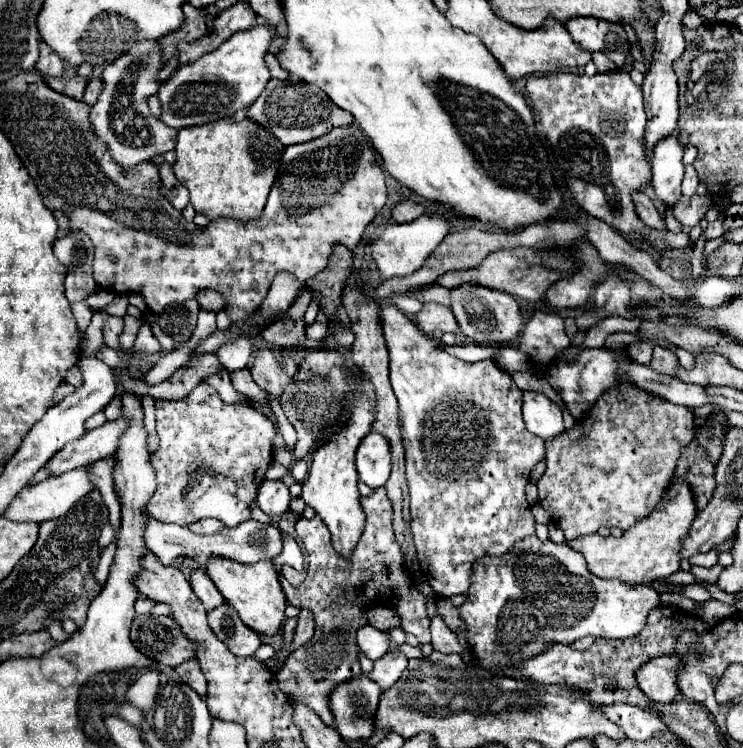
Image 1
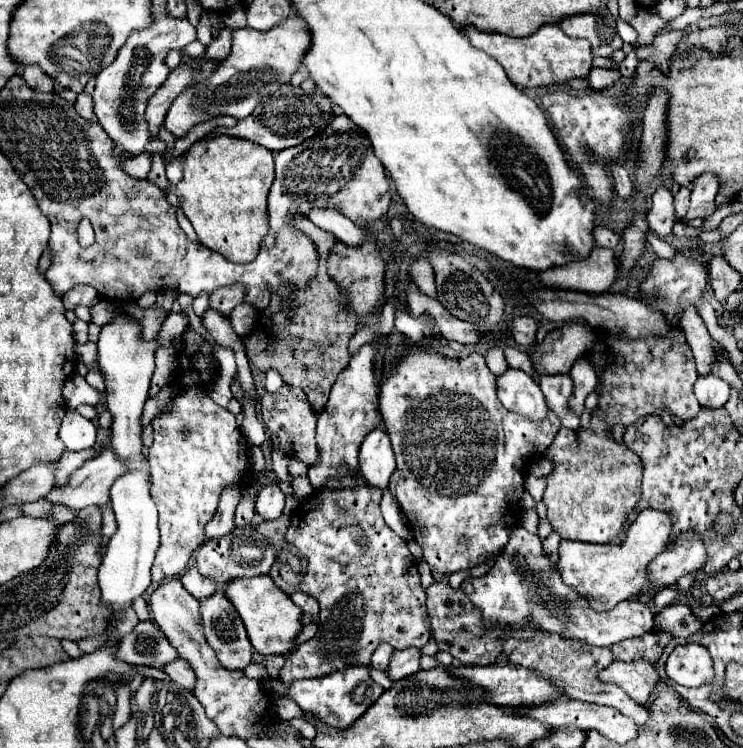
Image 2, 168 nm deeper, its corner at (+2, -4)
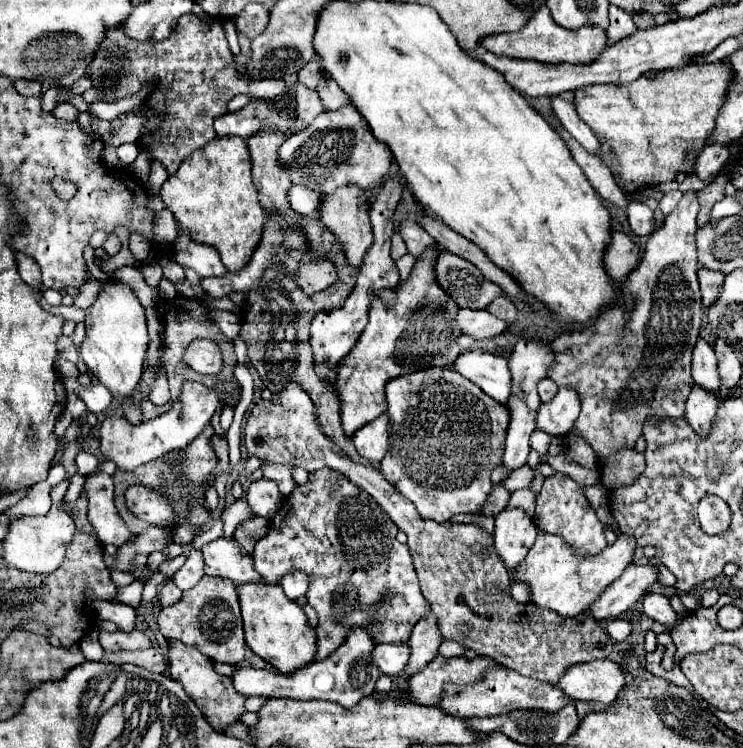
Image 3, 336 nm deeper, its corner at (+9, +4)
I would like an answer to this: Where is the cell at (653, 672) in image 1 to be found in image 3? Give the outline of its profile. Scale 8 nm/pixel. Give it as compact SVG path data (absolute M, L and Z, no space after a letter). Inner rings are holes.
M593 660L569 666L555 688L561 688L573 700L611 704L623 684L625 676L619 664L611 660Z

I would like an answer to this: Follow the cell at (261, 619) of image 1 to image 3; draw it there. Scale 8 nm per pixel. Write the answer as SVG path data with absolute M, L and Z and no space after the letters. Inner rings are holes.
M243 584L239 586L241 616L245 626L247 646L265 662L275 666L281 674L293 674L315 660L317 634L309 626L303 608L289 600L277 584Z

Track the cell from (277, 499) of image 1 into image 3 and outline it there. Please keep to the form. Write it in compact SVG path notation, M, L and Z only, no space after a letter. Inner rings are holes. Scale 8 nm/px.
M261 478L257 482L251 482L251 486L247 488L247 502L255 516L269 520L281 508L283 496L279 494L277 484L273 480Z

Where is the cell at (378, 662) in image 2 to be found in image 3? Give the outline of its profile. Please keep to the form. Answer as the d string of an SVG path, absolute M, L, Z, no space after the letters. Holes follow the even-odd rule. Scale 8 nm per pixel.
M401 642L401 644L377 644L371 658L385 674L397 676L399 672L403 672L409 656L411 648Z

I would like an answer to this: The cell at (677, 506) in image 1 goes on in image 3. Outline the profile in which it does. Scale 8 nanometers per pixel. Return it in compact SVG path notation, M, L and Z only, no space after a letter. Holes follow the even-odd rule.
M539 532L533 548L525 556L523 564L515 568L511 582L523 582L529 586L529 602L543 610L551 610L561 618L575 618L587 610L591 600L597 600L603 590L621 576L621 572L633 562L635 540L631 536L617 536L615 544L607 546L599 556L577 556L559 536Z

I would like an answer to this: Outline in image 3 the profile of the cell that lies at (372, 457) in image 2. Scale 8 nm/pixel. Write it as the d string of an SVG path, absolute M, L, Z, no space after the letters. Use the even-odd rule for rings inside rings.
M381 414L377 416L373 422L361 426L355 434L353 434L353 442L357 446L357 452L375 462L375 460L381 460L387 452L387 424L389 424L389 418L387 414Z

